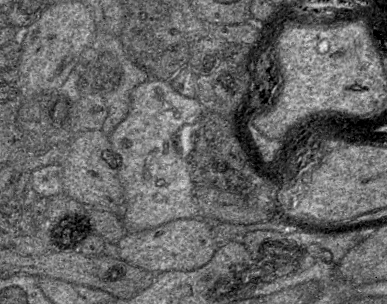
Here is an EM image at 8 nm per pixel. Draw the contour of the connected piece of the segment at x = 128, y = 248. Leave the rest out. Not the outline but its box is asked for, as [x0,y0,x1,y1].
[116,217,219,274]

